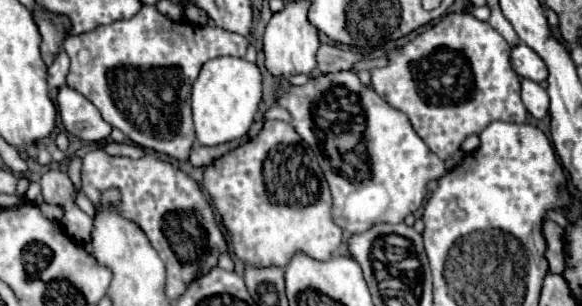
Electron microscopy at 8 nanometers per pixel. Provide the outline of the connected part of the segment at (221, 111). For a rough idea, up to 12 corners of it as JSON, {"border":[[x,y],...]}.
{"border":[[215,57],[193,83],[199,145],[247,135],[261,71]]}

